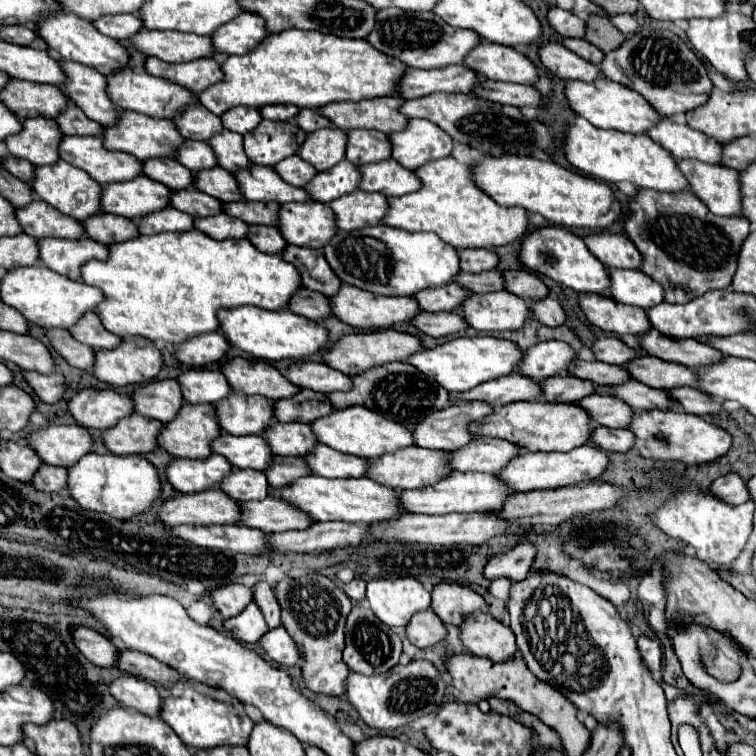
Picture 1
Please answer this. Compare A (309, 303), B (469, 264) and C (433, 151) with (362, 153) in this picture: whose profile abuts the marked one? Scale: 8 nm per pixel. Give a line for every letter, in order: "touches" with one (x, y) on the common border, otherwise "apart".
A: apart
B: apart
C: touches (391, 146)

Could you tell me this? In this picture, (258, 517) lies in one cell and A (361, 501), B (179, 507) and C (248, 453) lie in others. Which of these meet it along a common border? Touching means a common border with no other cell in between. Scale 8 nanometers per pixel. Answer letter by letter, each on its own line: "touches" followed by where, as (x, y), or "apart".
A: touches (294, 505)
B: touches (242, 513)
C: apart

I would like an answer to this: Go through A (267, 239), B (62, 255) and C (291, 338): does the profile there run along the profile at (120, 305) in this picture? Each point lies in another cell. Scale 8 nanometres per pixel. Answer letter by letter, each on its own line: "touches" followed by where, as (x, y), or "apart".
A: touches (260, 249)
B: touches (94, 259)
C: touches (245, 305)

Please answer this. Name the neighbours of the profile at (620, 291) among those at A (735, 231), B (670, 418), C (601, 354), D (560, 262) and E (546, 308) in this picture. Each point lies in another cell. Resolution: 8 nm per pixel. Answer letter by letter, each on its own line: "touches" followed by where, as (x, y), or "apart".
A: touches (655, 281)
B: apart
C: apart
D: touches (610, 280)
E: apart

